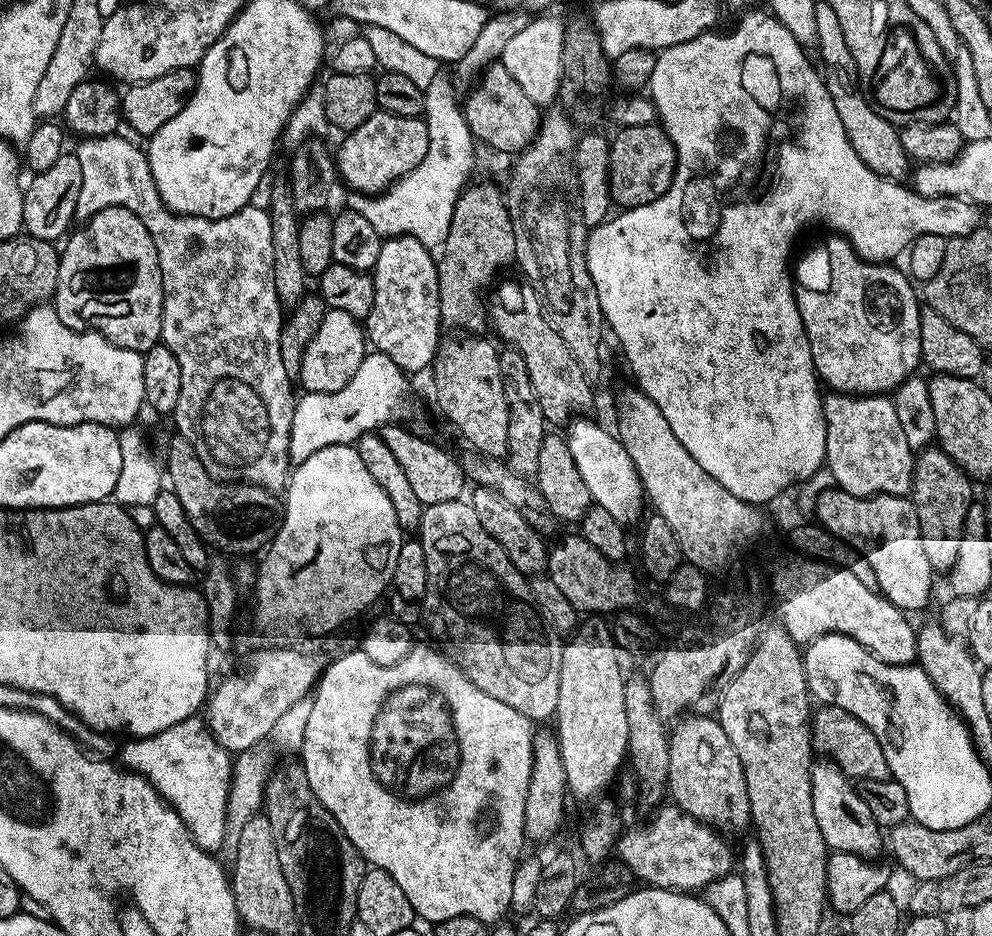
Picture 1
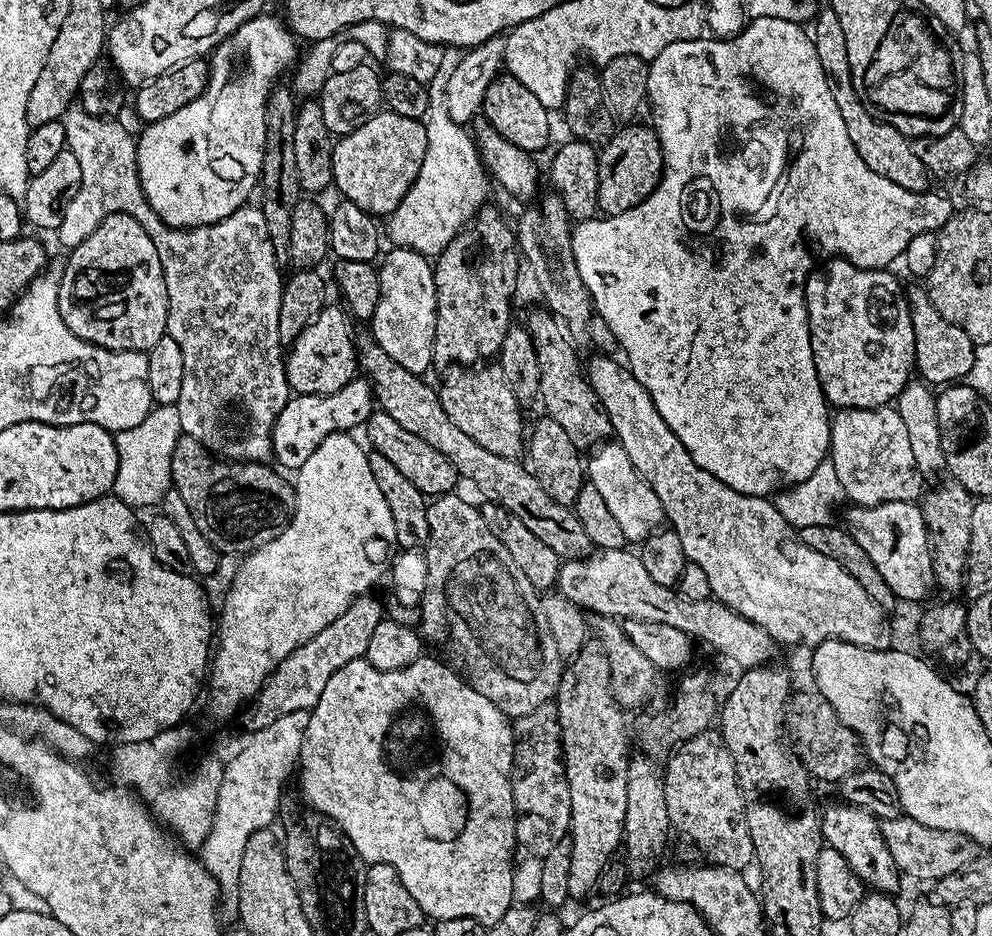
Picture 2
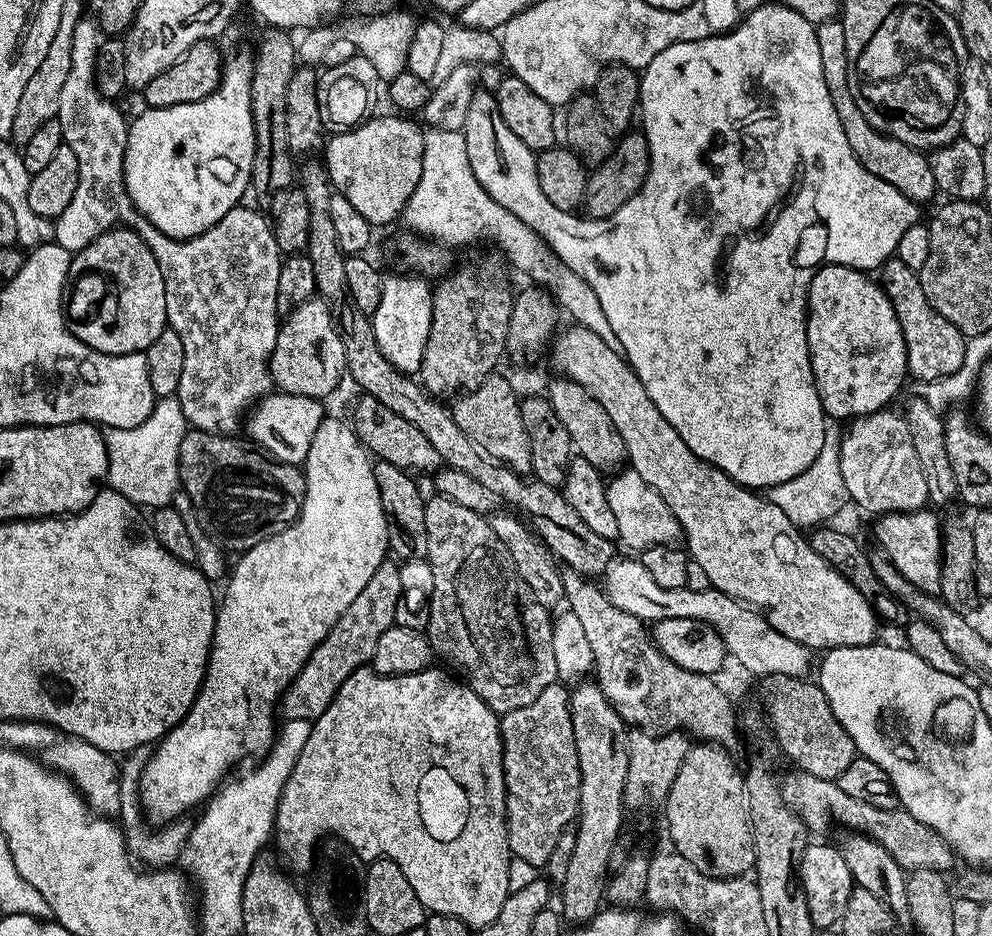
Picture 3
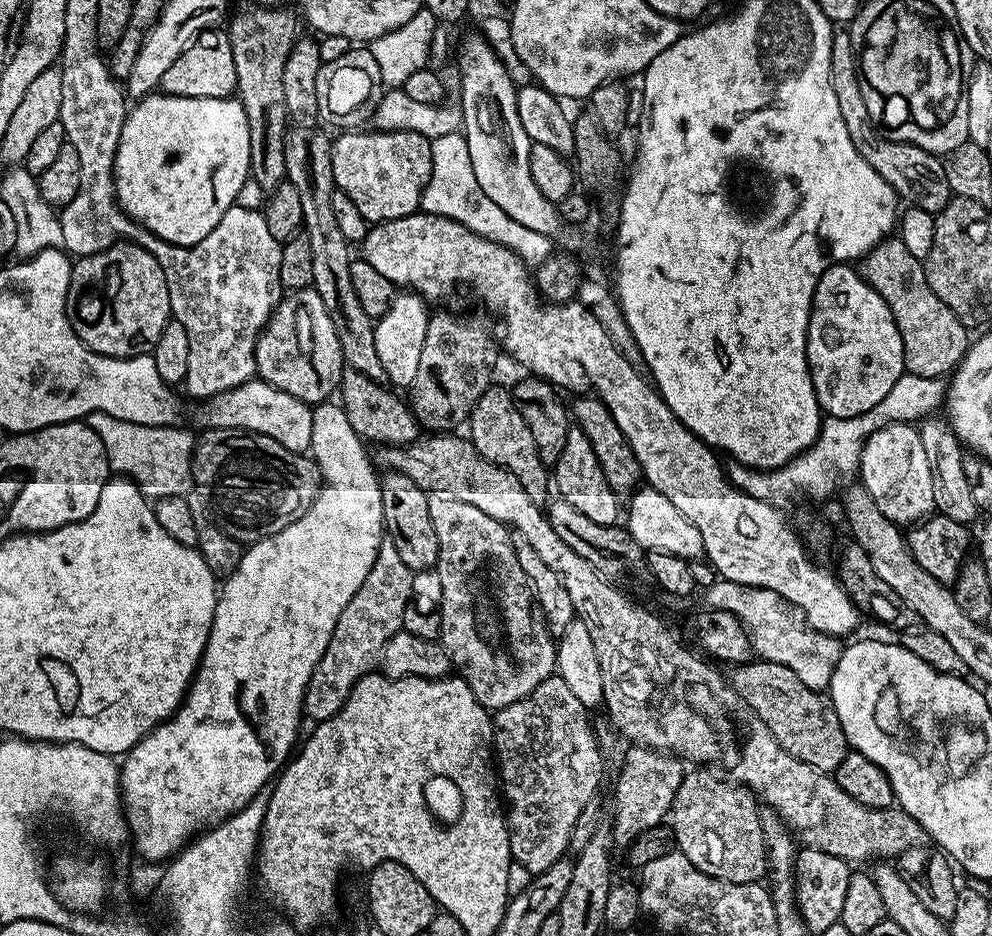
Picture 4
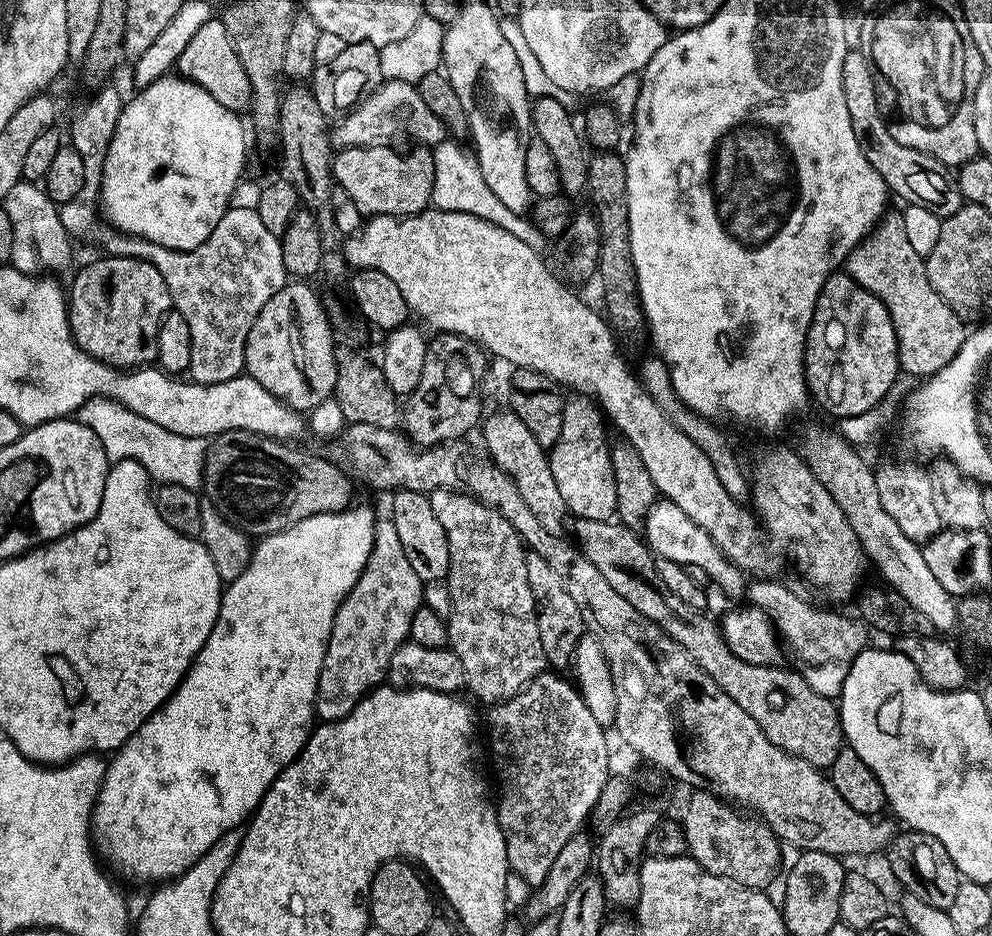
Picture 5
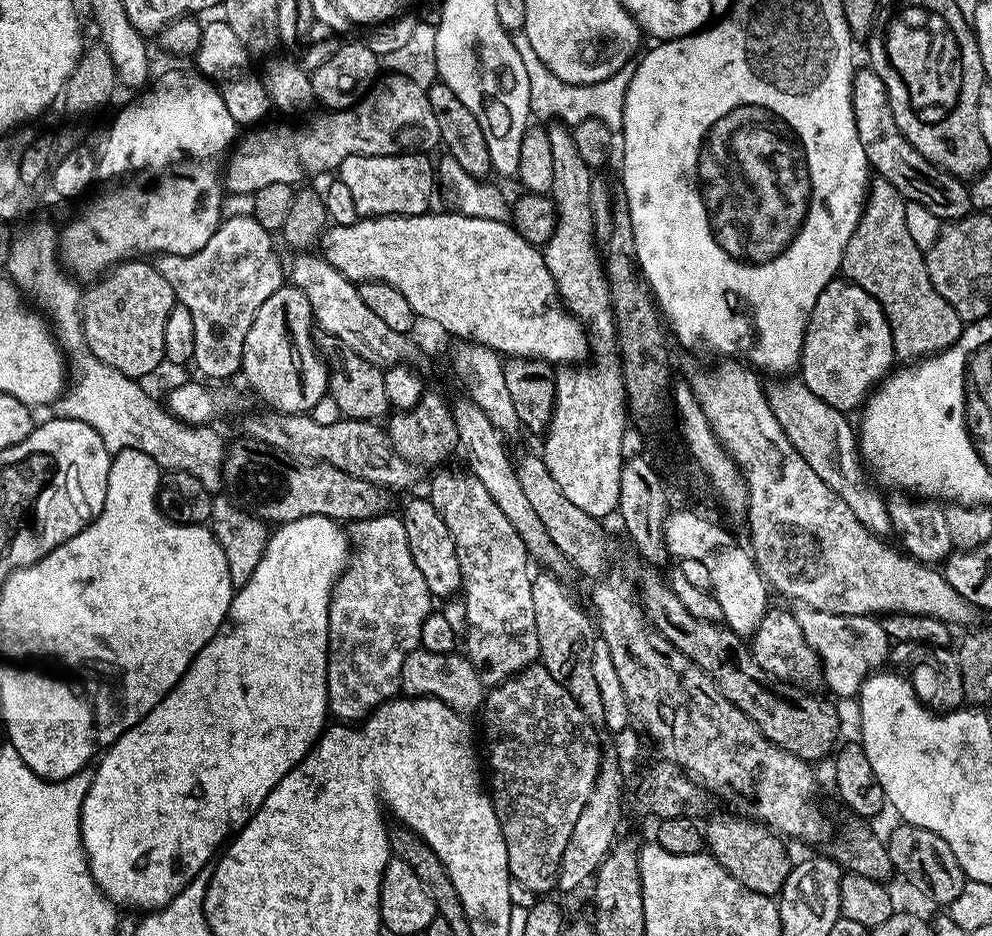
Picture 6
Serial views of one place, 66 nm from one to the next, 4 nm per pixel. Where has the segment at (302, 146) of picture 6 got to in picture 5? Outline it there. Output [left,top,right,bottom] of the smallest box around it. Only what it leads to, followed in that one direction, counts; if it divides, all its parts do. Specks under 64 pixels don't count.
[330,79,446,149]

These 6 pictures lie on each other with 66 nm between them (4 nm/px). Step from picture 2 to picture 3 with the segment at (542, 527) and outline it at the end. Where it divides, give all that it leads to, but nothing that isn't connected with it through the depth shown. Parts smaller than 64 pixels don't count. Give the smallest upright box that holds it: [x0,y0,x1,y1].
[298,158,617,578]

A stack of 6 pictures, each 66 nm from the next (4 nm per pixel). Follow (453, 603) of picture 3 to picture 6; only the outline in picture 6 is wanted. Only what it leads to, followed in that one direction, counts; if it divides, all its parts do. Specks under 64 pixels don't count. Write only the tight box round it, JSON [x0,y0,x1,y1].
[430,471,539,686]

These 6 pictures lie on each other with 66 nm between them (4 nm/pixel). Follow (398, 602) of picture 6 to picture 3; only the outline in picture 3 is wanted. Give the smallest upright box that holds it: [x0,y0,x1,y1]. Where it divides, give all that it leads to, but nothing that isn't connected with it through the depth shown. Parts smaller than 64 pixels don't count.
[278,562,403,721]

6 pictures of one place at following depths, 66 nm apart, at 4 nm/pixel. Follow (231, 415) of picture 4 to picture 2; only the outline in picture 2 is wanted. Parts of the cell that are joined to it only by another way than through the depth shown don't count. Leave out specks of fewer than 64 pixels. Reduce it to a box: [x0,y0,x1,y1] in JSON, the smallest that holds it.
[272,378,373,470]

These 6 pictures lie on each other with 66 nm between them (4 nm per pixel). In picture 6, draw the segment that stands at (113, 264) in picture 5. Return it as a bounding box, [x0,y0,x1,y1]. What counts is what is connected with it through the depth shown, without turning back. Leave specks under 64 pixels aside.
[80,258,176,378]

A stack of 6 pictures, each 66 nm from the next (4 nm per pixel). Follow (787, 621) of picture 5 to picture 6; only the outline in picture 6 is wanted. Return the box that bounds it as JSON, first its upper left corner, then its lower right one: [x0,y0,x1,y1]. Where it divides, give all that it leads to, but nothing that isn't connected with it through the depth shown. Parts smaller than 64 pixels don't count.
[795,608,890,697]

